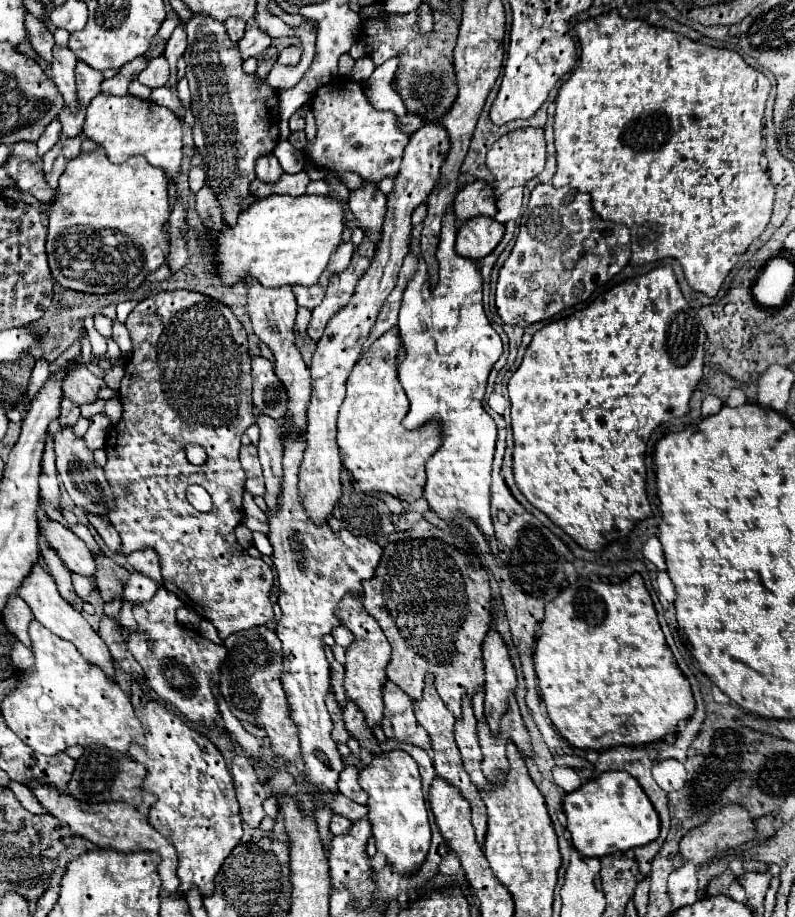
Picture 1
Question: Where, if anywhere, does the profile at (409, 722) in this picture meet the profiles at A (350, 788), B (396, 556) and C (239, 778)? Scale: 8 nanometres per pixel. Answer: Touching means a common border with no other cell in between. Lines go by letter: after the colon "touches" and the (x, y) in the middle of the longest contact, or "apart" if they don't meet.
A: apart
B: touches (401, 690)
C: apart

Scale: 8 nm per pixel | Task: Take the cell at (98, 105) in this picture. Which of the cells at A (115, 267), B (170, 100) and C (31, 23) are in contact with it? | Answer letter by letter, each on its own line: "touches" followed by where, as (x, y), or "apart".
A: touches (134, 155)
B: touches (167, 107)
C: apart

